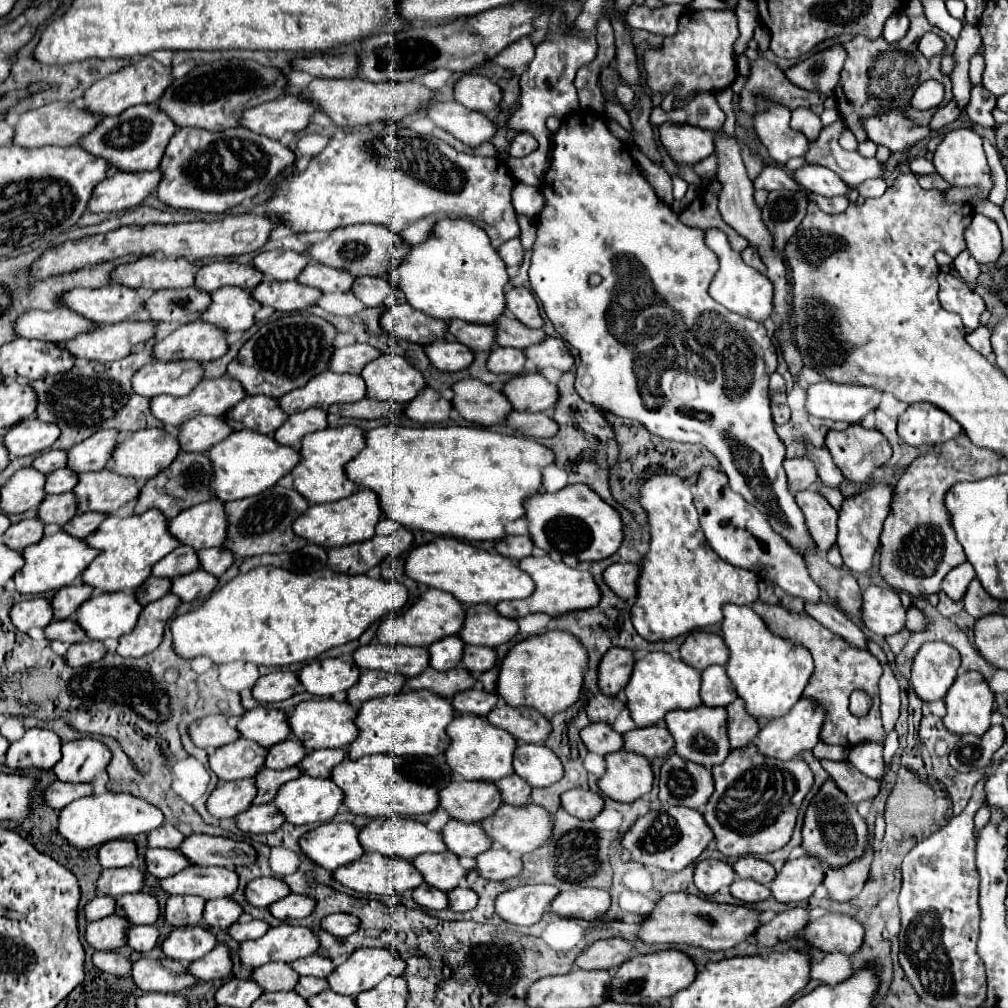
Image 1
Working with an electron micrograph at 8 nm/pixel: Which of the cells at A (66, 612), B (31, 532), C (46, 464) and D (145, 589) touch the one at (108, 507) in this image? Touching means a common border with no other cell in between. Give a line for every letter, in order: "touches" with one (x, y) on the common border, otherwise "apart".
A: apart
B: apart
C: apart
D: apart

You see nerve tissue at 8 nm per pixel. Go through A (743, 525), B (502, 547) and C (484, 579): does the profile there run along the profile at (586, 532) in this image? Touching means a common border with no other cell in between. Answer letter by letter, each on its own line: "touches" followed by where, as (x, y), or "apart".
A: apart
B: touches (531, 539)
C: apart

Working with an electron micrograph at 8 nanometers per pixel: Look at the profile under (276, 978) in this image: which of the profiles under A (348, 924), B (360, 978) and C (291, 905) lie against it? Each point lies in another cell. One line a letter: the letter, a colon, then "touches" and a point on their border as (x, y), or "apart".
A: apart
B: apart
C: apart

